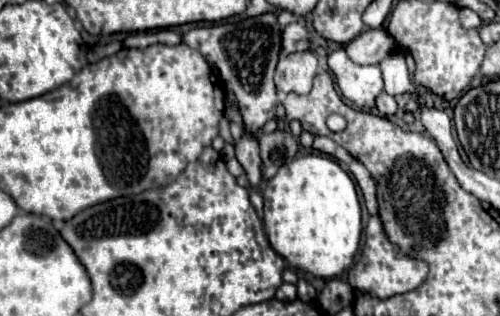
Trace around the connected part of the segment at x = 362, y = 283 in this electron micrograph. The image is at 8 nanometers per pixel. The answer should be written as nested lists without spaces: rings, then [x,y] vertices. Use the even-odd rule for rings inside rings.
[[[372,215],[370,223],[366,227],[366,243],[364,243],[362,255],[356,261],[356,265],[348,271],[350,285],[356,287],[356,289],[364,289],[364,291],[368,291],[370,295],[374,295],[378,299],[386,299],[386,297],[416,289],[418,285],[422,285],[426,281],[426,277],[428,277],[428,263],[404,255],[400,251],[400,247],[394,245],[386,237],[380,217]]]

